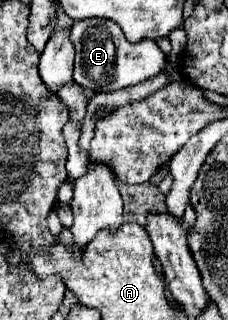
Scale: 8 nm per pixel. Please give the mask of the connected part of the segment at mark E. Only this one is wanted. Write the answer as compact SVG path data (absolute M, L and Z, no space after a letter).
M85 18L77 20L71 28L71 42L75 46L75 72L73 78L79 86L93 92L111 92L121 90L151 76L159 74L165 68L165 54L159 50L155 40L141 40L131 44L125 40L121 28L113 20L103 18Z

